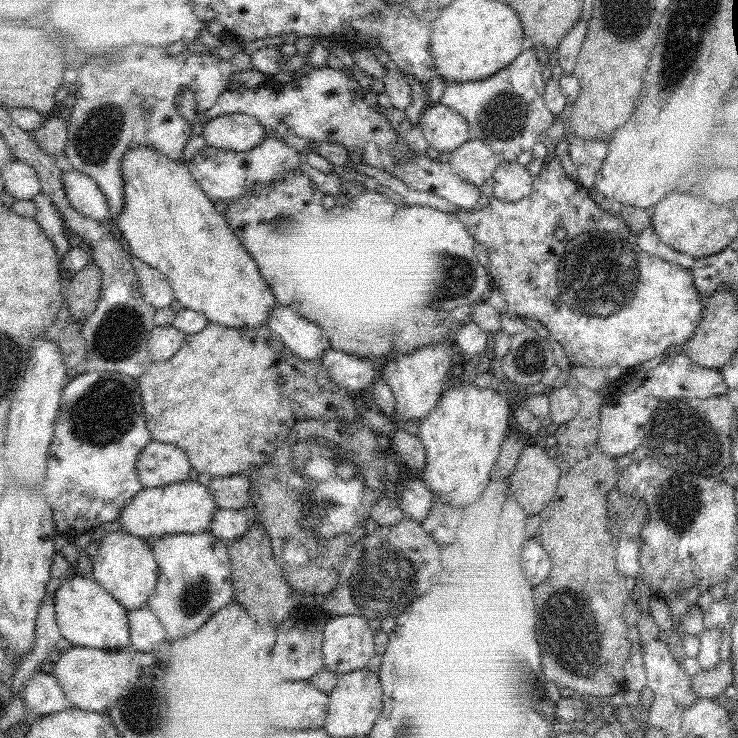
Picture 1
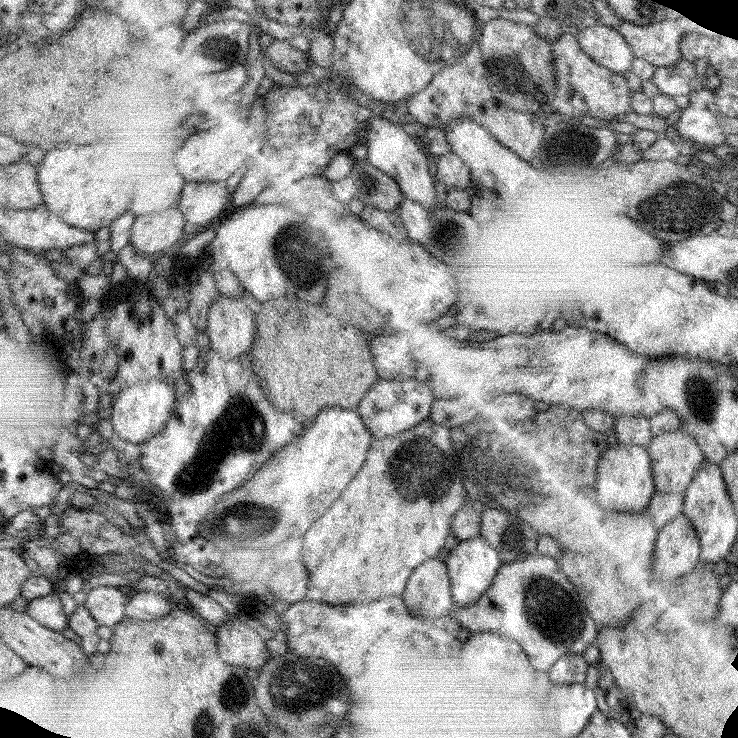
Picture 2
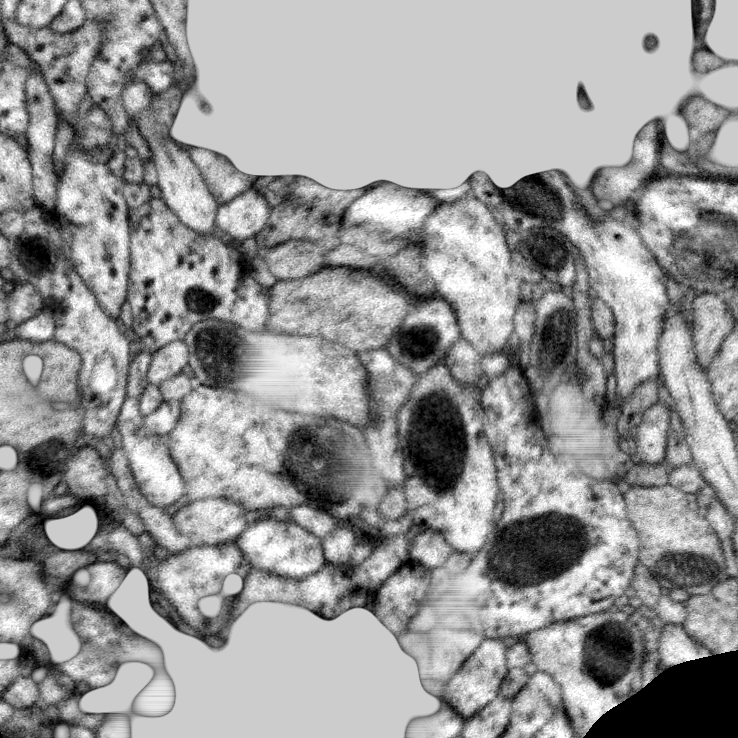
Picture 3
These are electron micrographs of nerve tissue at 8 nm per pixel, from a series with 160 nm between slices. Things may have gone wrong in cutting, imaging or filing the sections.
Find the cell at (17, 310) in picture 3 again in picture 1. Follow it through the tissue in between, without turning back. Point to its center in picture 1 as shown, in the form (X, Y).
(84, 194)

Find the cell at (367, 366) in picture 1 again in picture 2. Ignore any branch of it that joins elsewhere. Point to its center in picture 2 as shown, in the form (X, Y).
(393, 360)

